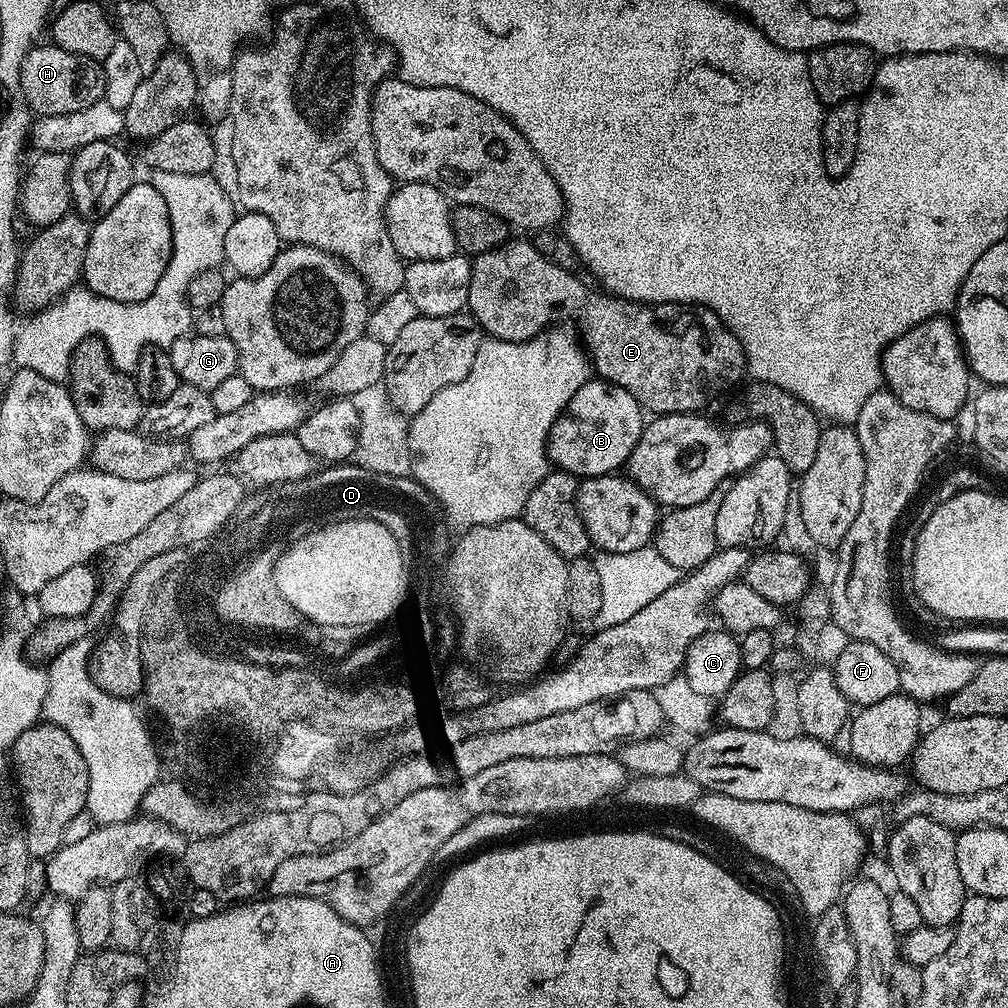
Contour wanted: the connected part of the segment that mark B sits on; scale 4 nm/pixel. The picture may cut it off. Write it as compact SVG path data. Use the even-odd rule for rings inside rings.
M590 378L568 400L568 407L557 415L556 424L548 436L548 458L559 471L569 472L577 478L590 476L606 476L616 474L627 465L634 446L642 438L646 423L645 409L634 398L634 394L626 394L622 386L611 384L608 380Z

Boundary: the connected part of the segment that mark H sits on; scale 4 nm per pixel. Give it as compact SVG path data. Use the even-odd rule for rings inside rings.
M40 42L22 58L20 94L36 116L74 114L74 110L86 110L86 106L104 99L104 69L97 61L70 54L57 44Z

